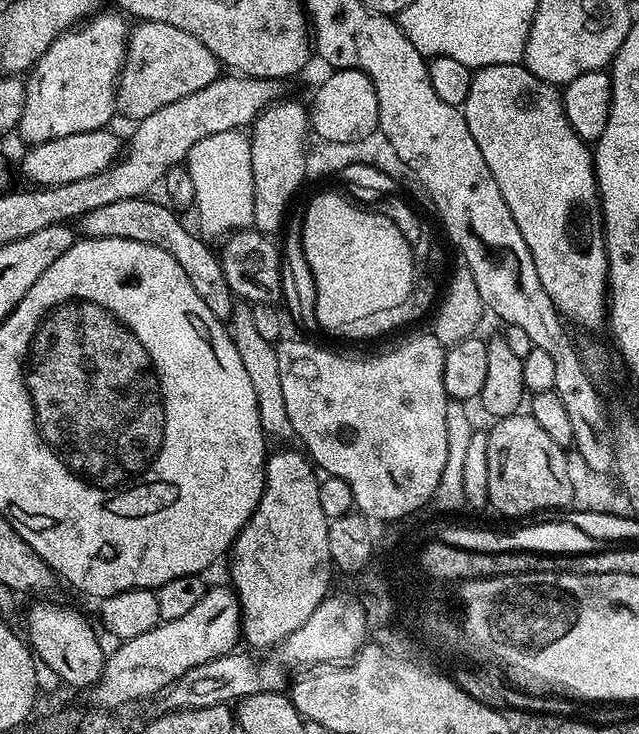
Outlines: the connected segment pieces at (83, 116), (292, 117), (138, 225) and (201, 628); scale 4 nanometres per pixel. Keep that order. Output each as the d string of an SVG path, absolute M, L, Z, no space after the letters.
M97 11L79 26L60 35L27 73L26 98L18 125L25 145L108 128L112 116L117 115L116 84L124 67L130 24L119 11L104 11Z
M281 98L268 107L250 128L252 149L250 166L254 170L254 228L275 234L285 227L288 203L296 196L308 176L307 156L310 151L310 112L296 100Z
M135 196L134 198L122 198L122 202L110 202L107 206L98 206L98 210L90 210L84 216L79 217L78 225L80 224L80 228L78 227L78 232L81 237L87 238L89 240L101 240L102 238L126 238L127 240L133 240L134 242L146 242L147 244L153 244L154 246L158 246L162 250L166 250L166 254L170 254L170 258L174 258L174 262L178 262L178 266L182 266L182 270L186 273L186 278L190 278L190 286L194 286L194 290L198 293L198 298L202 298L202 302L206 302L206 306L210 310L210 314L214 314L214 318L218 318L219 320L223 320L225 322L231 321L234 316L234 303L232 304L232 299L234 299L234 293L230 286L227 284L226 274L223 273L223 266L220 264L219 255L214 251L211 252L210 249L207 248L206 245L203 244L205 241L201 239L199 235L195 231L191 232L190 229L187 228L186 225L183 224L182 221L179 220L178 217L175 216L177 213L173 211L171 207L167 203L159 204L156 200L148 200L152 198L145 198L144 196Z
M209 587L206 594L183 618L166 620L156 627L146 630L146 634L138 634L138 638L119 641L116 649L107 653L104 661L104 672L100 680L91 689L90 695L97 700L100 706L116 706L112 704L132 704L135 700L144 700L155 697L157 692L186 674L186 670L194 670L194 666L202 666L202 662L210 662L214 658L233 651L241 643L242 625L240 622L240 603L231 587Z

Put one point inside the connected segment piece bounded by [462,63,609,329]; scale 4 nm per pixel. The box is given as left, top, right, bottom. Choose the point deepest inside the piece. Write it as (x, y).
(547, 174)

